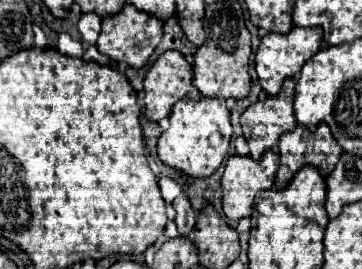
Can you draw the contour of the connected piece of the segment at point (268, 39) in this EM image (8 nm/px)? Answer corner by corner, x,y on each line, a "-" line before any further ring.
293,27
289,35
275,35
269,33
261,39
259,51
255,55
255,69
259,75
259,83
267,95
277,95
281,89
281,83
287,77
293,77
295,73
301,71
305,61
309,61
323,45
323,35
321,27

